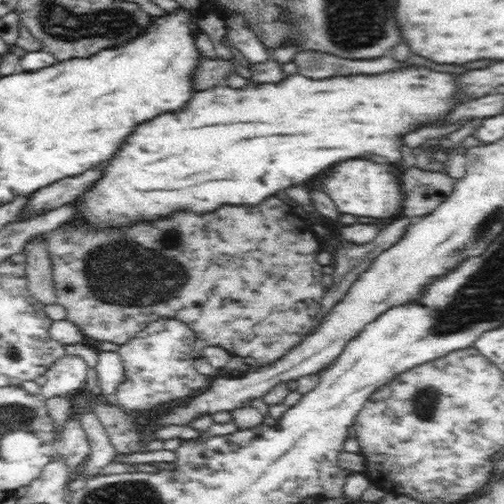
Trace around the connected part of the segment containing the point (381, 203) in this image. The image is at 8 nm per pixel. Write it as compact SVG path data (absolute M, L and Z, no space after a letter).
M352 158L334 166L326 180L322 180L322 186L342 214L357 217L388 218L401 210L404 200L401 184L398 184L398 178L390 172L388 166L362 158Z

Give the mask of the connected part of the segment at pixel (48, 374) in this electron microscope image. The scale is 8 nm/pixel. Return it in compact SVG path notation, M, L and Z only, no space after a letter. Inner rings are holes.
M70 355L58 359L44 372L46 383L40 387L39 394L46 398L60 394L72 396L74 392L85 387L86 372L88 365L80 357Z

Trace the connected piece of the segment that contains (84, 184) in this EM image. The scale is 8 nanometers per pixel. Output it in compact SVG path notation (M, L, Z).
M105 166L98 170L86 170L86 174L74 176L74 178L64 178L62 181L54 182L50 186L46 186L38 191L35 191L29 196L27 209L24 209L20 216L45 211L54 210L64 204L76 201L79 196L82 196L96 186L96 182L100 182L104 178Z

